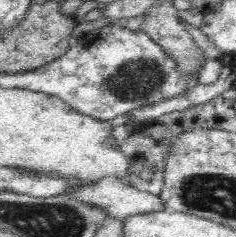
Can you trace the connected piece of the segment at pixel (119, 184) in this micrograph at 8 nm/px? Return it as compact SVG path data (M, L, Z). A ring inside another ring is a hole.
M102 178L78 191L64 193L92 205L98 205L104 211L108 211L110 216L121 221L128 216L165 210L164 201L159 195L138 191L119 178Z

